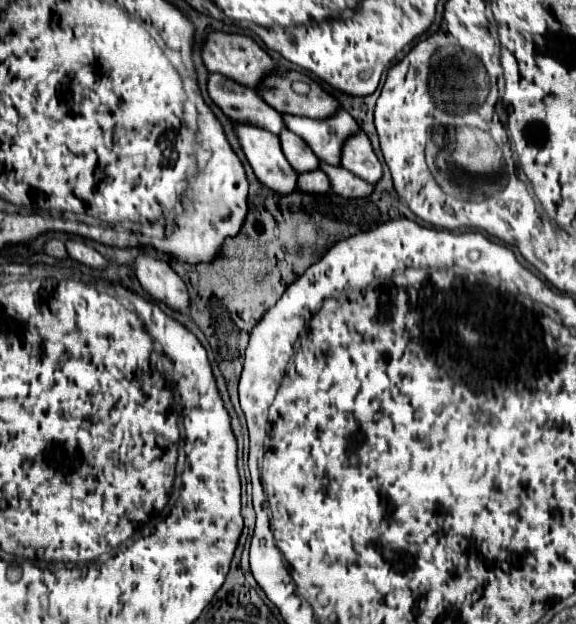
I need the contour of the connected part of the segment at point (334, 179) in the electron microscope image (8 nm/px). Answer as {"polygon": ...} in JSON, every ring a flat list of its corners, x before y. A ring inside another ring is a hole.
{"polygon":[[320,161,320,169,328,175,332,191,340,197,368,197,374,189,374,185,352,175,344,167,334,167,334,165,328,165,326,161]]}

